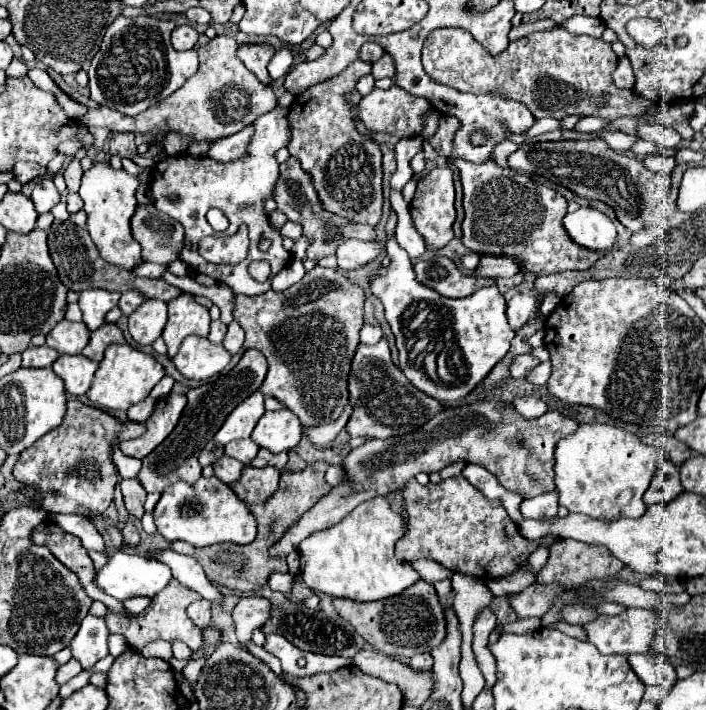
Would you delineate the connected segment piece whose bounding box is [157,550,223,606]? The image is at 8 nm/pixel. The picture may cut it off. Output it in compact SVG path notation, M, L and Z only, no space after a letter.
M161 550L157 554L157 560L165 562L173 570L173 578L177 578L181 584L199 592L213 606L223 606L223 594L207 580L201 564L193 556L183 556L171 550Z

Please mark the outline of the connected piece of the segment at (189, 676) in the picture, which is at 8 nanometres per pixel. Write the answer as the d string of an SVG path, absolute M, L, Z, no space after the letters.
M202 656L197 660L191 660L182 670L182 673L191 685L197 682L201 668L205 665L205 658Z

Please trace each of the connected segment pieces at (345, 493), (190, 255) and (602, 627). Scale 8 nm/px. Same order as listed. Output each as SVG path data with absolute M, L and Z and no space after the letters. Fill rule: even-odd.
M489 398L465 406L451 406L445 412L433 416L417 432L407 432L405 436L391 436L389 440L367 440L363 446L353 448L343 460L343 484L331 488L331 492L321 498L303 518L291 526L291 530L271 548L271 556L287 556L299 548L299 542L311 536L313 532L325 530L343 516L347 516L357 504L375 498L387 496L391 492L403 490L403 486L417 472L439 472L441 468L465 462L481 464L491 474L497 476L499 484L511 492L521 494L521 498L533 498L545 492L555 490L553 482L553 464L555 464L555 446L561 438L573 434L577 422L561 412L547 412L541 418L527 420L519 416L511 402Z
M277 106L271 112L259 116L253 122L255 132L253 132L253 138L247 146L247 152L239 160L217 162L209 156L193 158L191 154L177 154L177 156L167 156L159 164L155 164L151 170L151 176L153 176L151 192L155 196L155 206L161 212L175 218L177 222L181 222L185 228L185 246L181 248L179 260L183 260L193 270L207 274L207 276L213 276L221 284L227 284L229 288L233 288L235 294L259 296L259 294L267 292L271 288L271 278L277 272L281 272L291 260L291 252L287 252L283 248L283 238L279 236L279 232L269 222L269 216L267 216L265 206L263 206L263 200L273 198L273 188L275 188L277 176L279 176L279 162L275 160L275 152L285 148L291 140L291 128L289 128L287 114L289 114L289 108ZM173 196L175 196L175 202L173 202ZM213 206L221 208L229 218L229 228L225 232L215 232L209 222L205 220L207 210ZM241 224L245 224L249 228L249 240L251 240L249 256L245 262L241 262L237 266L229 266L229 264L215 266L215 264L201 258L201 254L197 252L199 238L203 238L203 236L231 236L239 230ZM263 238L271 238L269 252L259 250L259 240L263 240ZM253 260L267 260L271 264L269 280L255 284L255 280L247 272L247 266Z
M629 608L623 614L617 616L597 616L589 624L583 626L587 632L587 640L597 646L601 654L619 654L619 656L629 656L629 654L643 654L649 652L649 640L653 640L655 630L661 626L661 620L655 616L655 612L647 612L645 608Z

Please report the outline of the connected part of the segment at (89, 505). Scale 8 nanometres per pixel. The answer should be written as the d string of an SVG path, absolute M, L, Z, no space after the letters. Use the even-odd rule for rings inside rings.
M79 400L67 402L67 414L55 430L45 434L33 448L27 448L17 464L13 466L13 476L25 486L35 486L41 500L37 502L49 514L79 514L93 518L103 514L113 500L113 490L117 484L117 468L111 460L113 444L137 438L145 432L145 424L125 422L121 424L111 414L87 406Z

